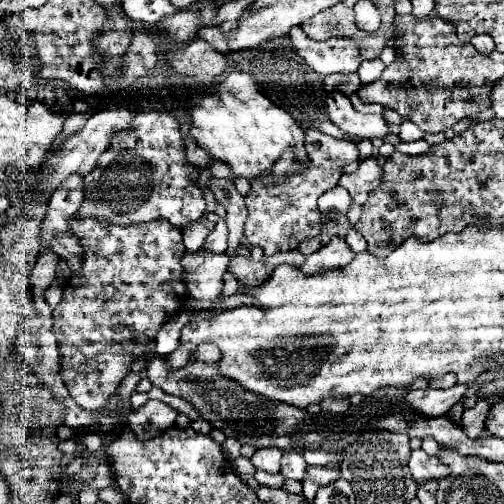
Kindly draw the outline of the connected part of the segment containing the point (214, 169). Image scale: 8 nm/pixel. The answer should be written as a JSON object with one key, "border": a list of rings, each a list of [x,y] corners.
{"border":[[[213,160],[210,161],[210,172],[213,177],[226,179],[233,179],[232,174],[230,173],[230,168],[223,163],[218,163]]]}

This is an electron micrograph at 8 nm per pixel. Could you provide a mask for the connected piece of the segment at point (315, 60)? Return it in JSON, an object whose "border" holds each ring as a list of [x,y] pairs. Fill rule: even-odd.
{"border":[[[292,27],[288,31],[290,49],[302,57],[312,71],[318,75],[330,73],[354,73],[358,71],[362,59],[348,39],[328,39],[328,41],[312,41],[304,35],[300,27]]]}

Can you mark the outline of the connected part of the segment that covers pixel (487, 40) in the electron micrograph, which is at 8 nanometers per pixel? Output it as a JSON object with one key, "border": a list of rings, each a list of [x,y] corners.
{"border":[[[480,35],[480,37],[472,37],[472,45],[482,53],[482,55],[490,55],[494,49],[496,49],[496,45],[494,45],[494,39],[488,35],[488,37],[484,37],[484,35]]]}

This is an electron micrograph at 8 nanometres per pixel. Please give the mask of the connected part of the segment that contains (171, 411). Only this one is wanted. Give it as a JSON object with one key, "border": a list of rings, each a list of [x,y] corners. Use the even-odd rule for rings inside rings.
{"border":[[[150,399],[144,403],[140,409],[128,413],[128,423],[136,433],[146,433],[146,431],[162,431],[174,425],[178,411],[174,407],[164,405],[162,401]]]}

